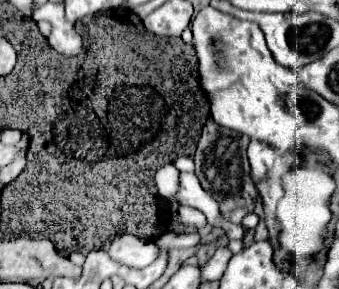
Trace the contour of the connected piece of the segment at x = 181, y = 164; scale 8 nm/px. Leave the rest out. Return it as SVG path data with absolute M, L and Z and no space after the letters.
M178 157L173 164L180 171L180 189L178 193L172 197L172 209L174 209L174 201L176 205L188 205L194 207L198 211L202 211L208 219L208 223L212 227L218 229L226 229L226 237L228 239L242 239L244 229L236 223L226 221L220 211L218 211L218 203L214 201L212 195L208 195L202 187L200 181L195 174L195 164L192 157Z

